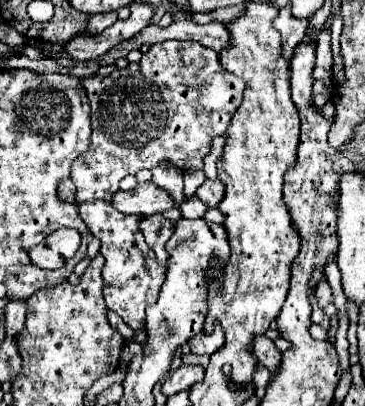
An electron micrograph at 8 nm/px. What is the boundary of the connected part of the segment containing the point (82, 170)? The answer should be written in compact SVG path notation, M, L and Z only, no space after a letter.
M196 41L156 43L142 55L140 63L130 63L126 69L116 69L106 77L86 77L82 85L92 105L92 139L88 151L82 153L72 165L70 179L76 185L76 203L94 199L110 203L112 195L120 189L118 183L126 175L152 169L162 161L170 161L182 171L202 169L204 157L210 153L212 139L222 135L230 125L230 119L236 113L244 93L244 81L220 65L216 51Z

